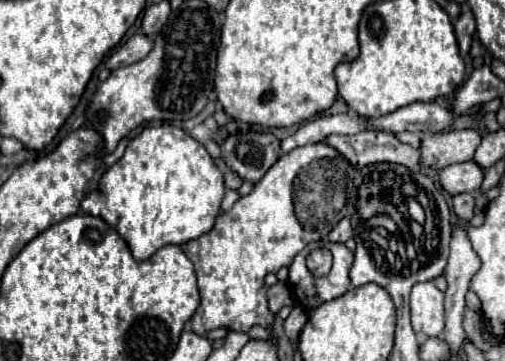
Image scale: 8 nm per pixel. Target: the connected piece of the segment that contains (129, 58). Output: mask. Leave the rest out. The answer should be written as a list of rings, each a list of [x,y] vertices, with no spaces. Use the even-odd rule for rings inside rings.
[[[137,33],[105,61],[105,67],[113,71],[113,69],[119,69],[123,65],[131,65],[135,61],[141,61],[151,49],[153,49],[153,41],[147,35]]]

